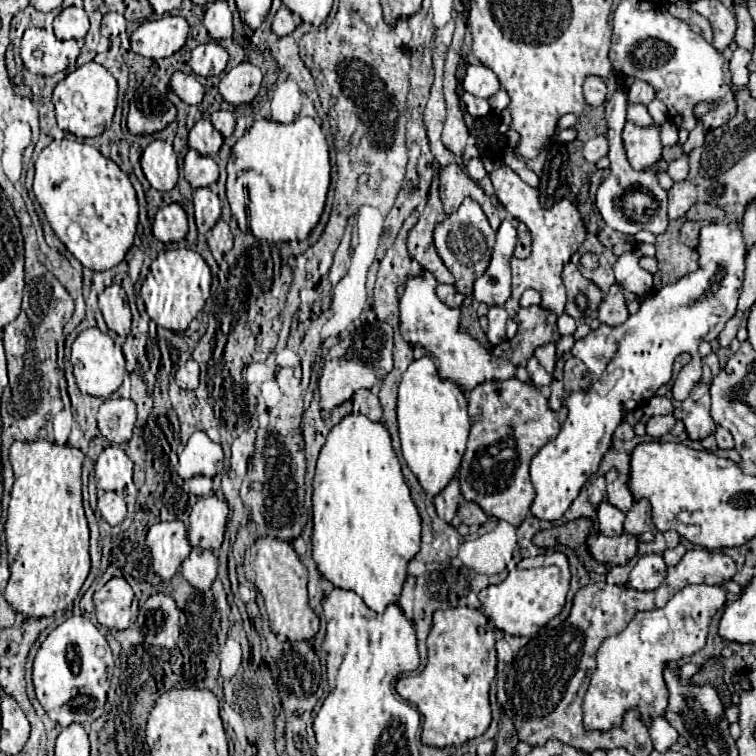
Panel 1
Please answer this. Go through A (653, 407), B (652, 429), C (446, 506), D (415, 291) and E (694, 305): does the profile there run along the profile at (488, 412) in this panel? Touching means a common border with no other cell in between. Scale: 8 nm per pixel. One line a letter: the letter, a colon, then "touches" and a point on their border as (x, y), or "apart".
A: apart
B: apart
C: touches (459, 486)
D: touches (491, 380)
E: touches (541, 448)

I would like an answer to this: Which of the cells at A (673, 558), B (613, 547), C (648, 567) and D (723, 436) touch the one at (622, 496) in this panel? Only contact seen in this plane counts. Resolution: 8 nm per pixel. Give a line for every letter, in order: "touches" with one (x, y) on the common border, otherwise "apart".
A: apart
B: apart
C: apart
D: apart

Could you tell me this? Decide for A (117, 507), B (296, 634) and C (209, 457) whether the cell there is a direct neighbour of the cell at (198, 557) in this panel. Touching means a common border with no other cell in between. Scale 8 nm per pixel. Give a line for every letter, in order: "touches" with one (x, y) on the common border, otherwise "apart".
A: apart
B: apart
C: apart

